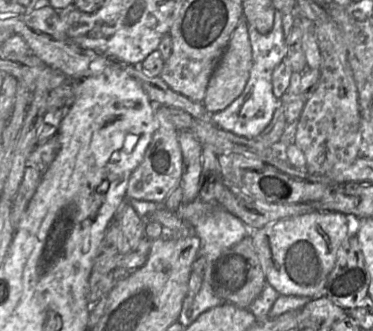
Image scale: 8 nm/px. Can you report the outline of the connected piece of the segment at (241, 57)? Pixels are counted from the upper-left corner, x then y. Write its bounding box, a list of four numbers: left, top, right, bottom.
[202,18,253,114]

